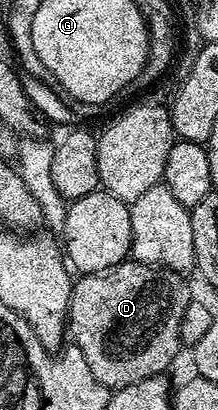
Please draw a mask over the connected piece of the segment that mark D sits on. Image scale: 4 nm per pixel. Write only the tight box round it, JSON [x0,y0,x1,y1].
[68,260,190,392]

